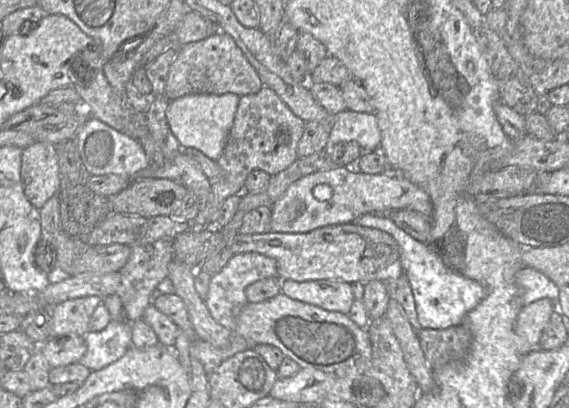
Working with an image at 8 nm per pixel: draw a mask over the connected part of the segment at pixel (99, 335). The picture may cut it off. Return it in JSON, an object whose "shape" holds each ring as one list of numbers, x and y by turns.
{"shape":[[111,319,103,330,88,331,83,338,87,351,78,363,97,371,123,357,132,346,131,323]]}

